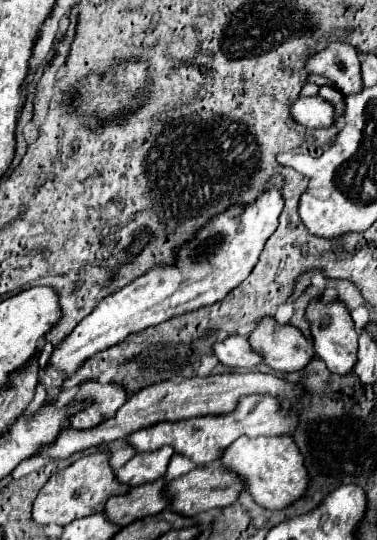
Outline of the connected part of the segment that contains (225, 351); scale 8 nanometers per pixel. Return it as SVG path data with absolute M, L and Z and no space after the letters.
M230 335L224 341L214 343L214 355L218 361L226 367L236 367L236 369L252 369L256 367L262 357L252 351L248 337L244 335Z

